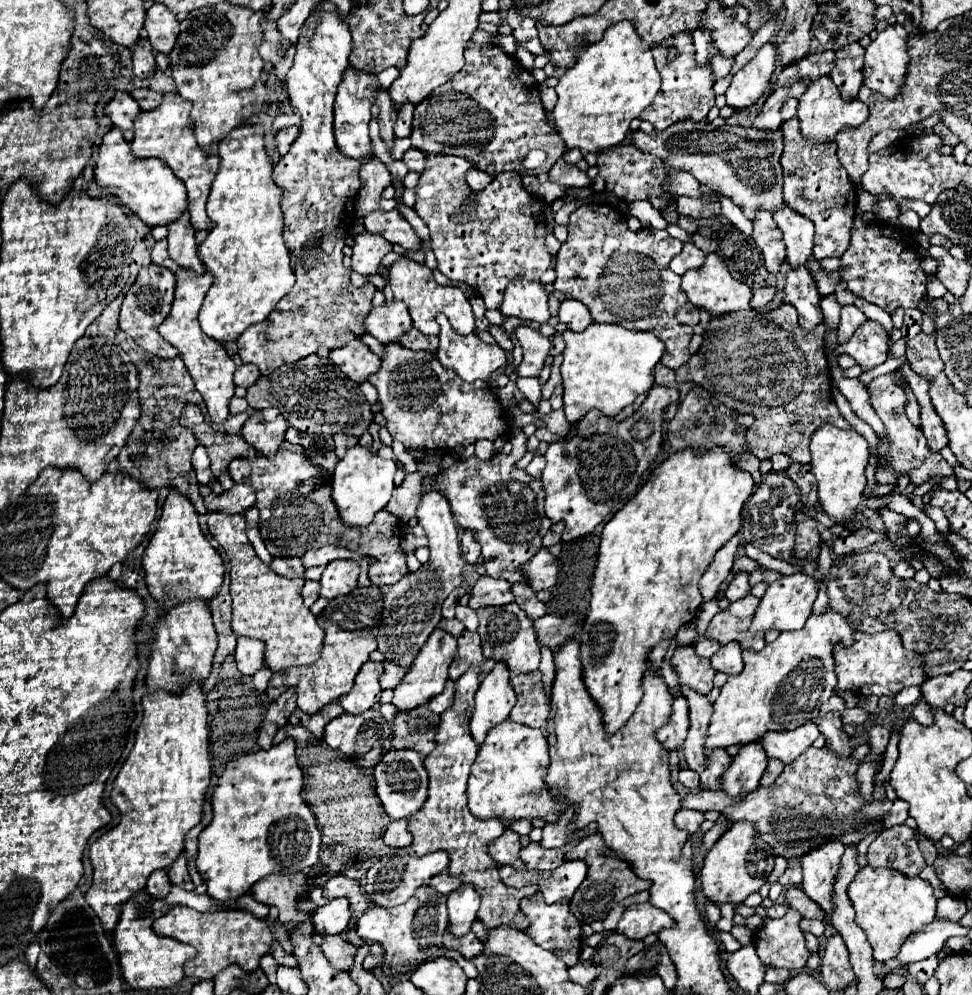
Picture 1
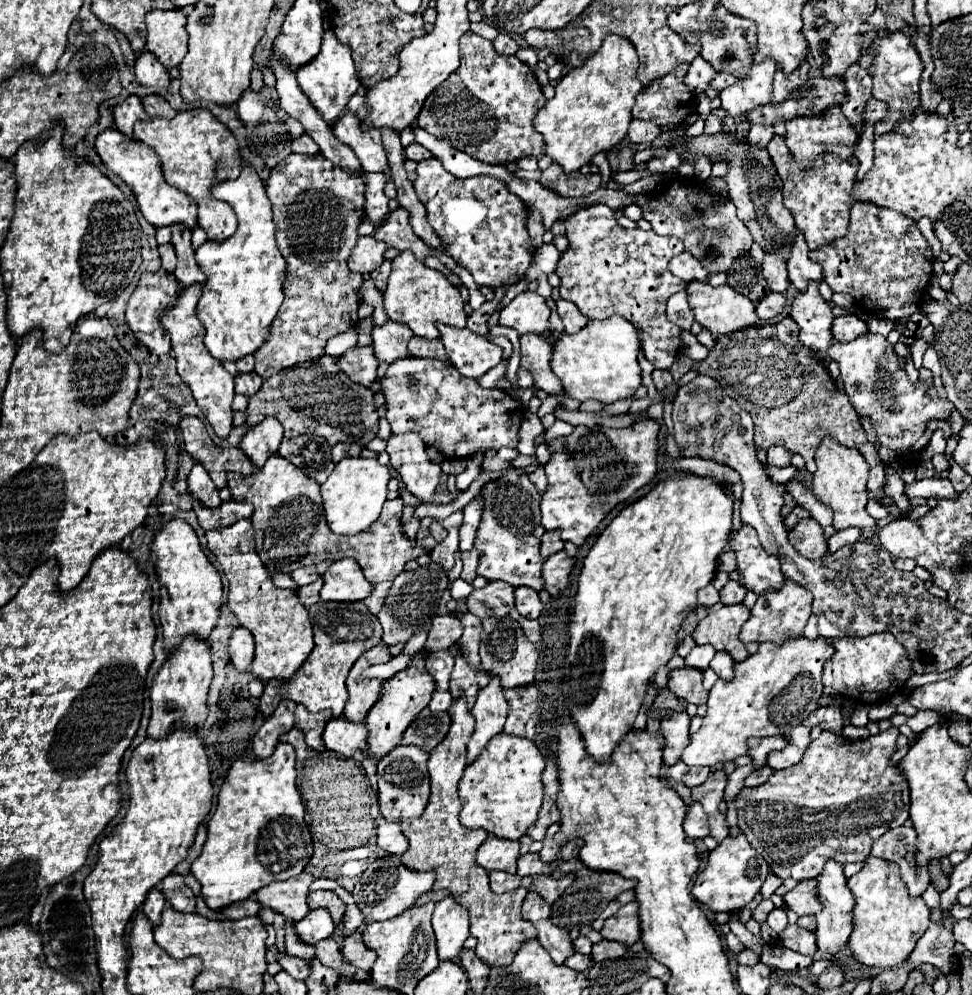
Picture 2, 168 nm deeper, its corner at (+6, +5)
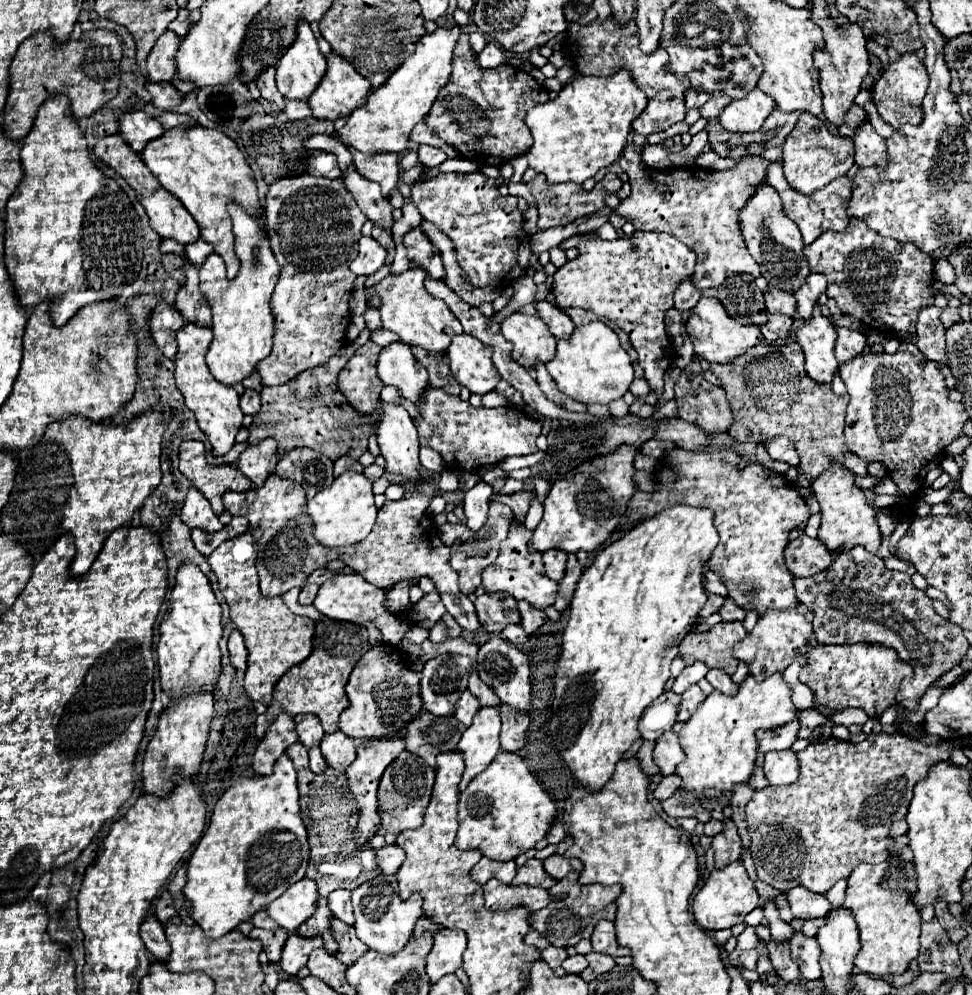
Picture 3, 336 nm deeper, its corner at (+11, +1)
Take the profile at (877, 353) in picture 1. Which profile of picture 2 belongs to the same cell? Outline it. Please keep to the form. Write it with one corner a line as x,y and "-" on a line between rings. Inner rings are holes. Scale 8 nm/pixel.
865,333
853,343
837,343
829,347
829,357
839,363
841,379
849,401
853,403
859,417
865,417
873,423
877,441
881,447
889,447
905,463
915,463
915,441
925,433
929,421
949,421
955,411
953,403
941,399
935,385
923,385
917,381
911,385
907,371
901,369
895,345
891,345
883,335

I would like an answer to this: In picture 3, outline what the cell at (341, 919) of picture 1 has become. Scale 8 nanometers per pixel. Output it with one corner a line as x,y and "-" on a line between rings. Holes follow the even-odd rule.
290,933
282,951
282,959
280,965
288,975
296,975
298,969
302,965
306,965
308,955
312,949
316,947
324,947
324,939
322,935
314,935
314,937
304,937
298,933

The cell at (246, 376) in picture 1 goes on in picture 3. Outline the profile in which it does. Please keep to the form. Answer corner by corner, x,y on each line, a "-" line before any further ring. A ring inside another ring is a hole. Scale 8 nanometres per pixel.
246,389
240,395
240,407
246,415
254,415
260,409
260,393
254,389

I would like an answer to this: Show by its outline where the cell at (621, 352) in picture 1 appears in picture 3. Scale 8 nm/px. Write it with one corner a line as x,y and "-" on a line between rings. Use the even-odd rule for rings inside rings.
602,321
576,327
570,339
558,341
556,355
552,361
546,363
546,369
562,393
584,405
592,403
606,405
610,401
622,399
622,395
628,391
634,379
632,361
628,353
622,349
616,331

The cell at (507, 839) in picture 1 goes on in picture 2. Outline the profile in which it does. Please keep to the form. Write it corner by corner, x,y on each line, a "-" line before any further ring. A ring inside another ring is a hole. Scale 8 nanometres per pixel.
491,835
485,839
485,843
477,851
477,865
485,867
487,871
517,871
517,857
519,857
519,843
505,841
505,839
493,839

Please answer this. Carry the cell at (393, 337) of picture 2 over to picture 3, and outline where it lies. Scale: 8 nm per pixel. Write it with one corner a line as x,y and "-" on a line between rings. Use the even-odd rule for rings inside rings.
398,341
382,347
376,367
384,385
398,387
402,397
418,403
428,385
428,373
422,365
418,365
406,343

